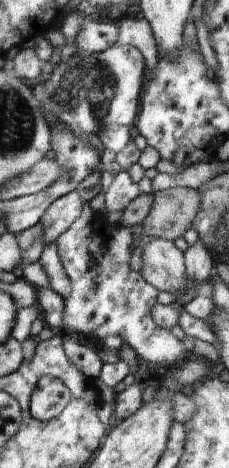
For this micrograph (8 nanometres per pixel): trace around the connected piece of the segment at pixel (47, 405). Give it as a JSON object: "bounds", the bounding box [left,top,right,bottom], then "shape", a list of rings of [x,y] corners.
{"bounds":[32,375,73,422],"shape":[[[46,375],[32,396],[32,415],[41,422],[59,418],[71,405],[73,393],[69,384],[61,379]]]}

